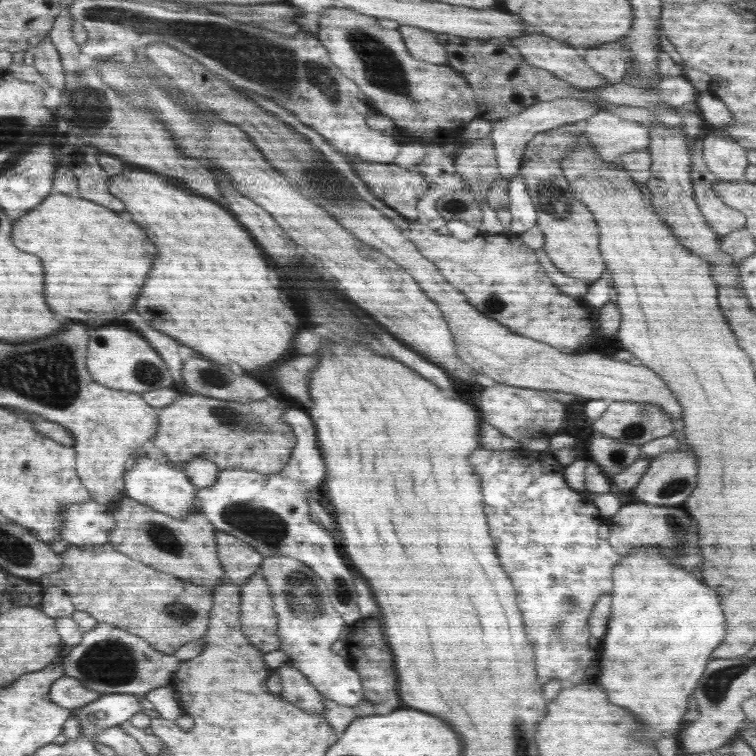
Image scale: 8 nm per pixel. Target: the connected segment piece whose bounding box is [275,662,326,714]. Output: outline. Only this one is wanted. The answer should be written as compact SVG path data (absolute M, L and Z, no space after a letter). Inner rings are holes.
M286 662L275 670L281 679L282 691L280 696L290 702L294 708L300 708L310 714L324 713L324 700L308 680L298 672L296 666Z

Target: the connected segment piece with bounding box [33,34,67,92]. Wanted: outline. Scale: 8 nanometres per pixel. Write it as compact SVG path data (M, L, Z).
M49 34L45 35L33 52L33 72L39 72L50 86L54 86L62 92L65 89L67 75L63 71L61 53L57 51L57 47Z

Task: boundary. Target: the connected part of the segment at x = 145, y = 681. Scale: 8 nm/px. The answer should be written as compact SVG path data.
M99 622L84 634L80 644L71 647L65 659L65 676L76 678L82 686L101 695L129 693L146 696L155 688L171 684L176 679L181 664L173 653L158 652L147 640L130 631Z

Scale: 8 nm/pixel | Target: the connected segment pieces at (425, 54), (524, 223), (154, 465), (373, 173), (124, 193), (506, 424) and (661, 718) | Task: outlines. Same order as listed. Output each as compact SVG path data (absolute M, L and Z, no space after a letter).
M400 25L397 31L402 35L407 51L413 57L437 65L446 64L447 52L442 43L437 40L436 33L406 25Z
M519 168L518 173L512 177L512 182L509 182L509 212L511 213L511 225L509 230L510 234L516 234L517 236L520 236L521 233L526 232L526 230L537 224L536 208L534 208L534 203L530 200L530 194L526 192L526 184L524 184L522 178L523 176L520 174Z
M146 455L137 459L134 460L133 467L129 468L125 476L126 494L130 498L174 518L184 518L192 511L200 511L197 510L193 501L199 488L191 480L188 480L180 465L172 464L170 461L159 462Z
M345 154L345 156L346 160L352 162L350 165L353 172L368 185L370 192L377 198L381 198L381 201L386 206L392 208L392 210L402 215L408 221L416 221L418 219L416 206L420 199L424 197L426 189L428 189L428 185L424 182L425 176L421 172L418 172L418 169L405 169L400 165L395 165L393 162L369 162L357 156L351 156L350 154Z
M130 170L110 177L110 180L109 192L120 201L126 200L126 212L130 212L132 220L158 238L154 240L154 266L148 272L142 294L136 300L136 310L145 321L150 322L150 327L200 352L204 358L216 360L216 363L228 366L238 362L244 372L250 374L268 372L284 358L290 358L288 352L292 352L294 334L300 328L298 316L288 304L282 302L280 288L276 288L274 280L268 278L270 272L262 248L254 244L254 238L234 220L230 212L212 200L186 192L176 184L170 186L168 178L152 172Z
M505 384L484 388L480 392L477 409L483 422L497 428L502 434L515 441L522 441L529 437L549 438L556 435L561 431L564 414L566 414L565 404L554 400L550 392L546 390L520 388Z
M647 547L627 554L614 568L614 592L612 592L612 618L602 644L600 654L600 676L598 682L604 686L608 700L616 706L628 708L638 716L646 728L636 738L658 740L666 735L677 737L686 726L685 714L688 698L698 687L698 681L706 671L712 650L722 642L726 634L726 620L720 610L720 602L714 590L700 584L694 576L678 566L668 564L660 548Z

